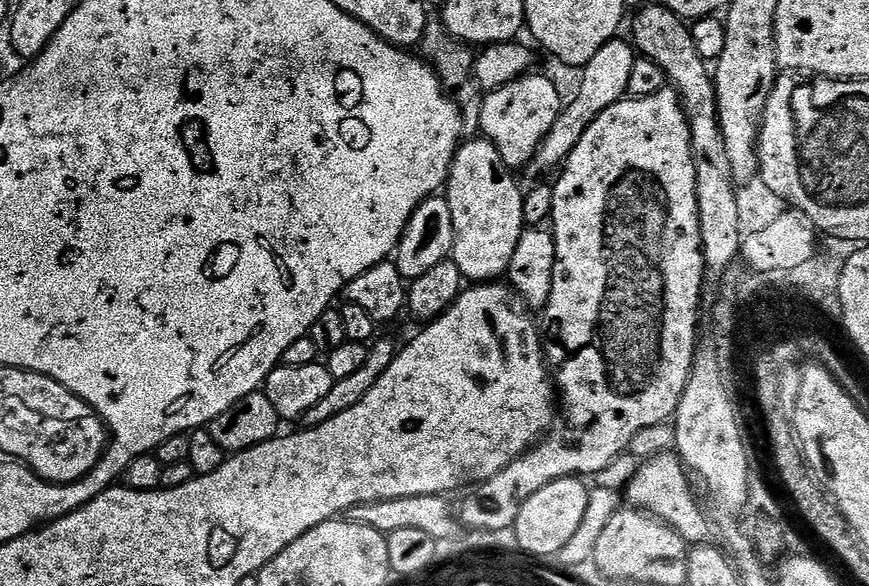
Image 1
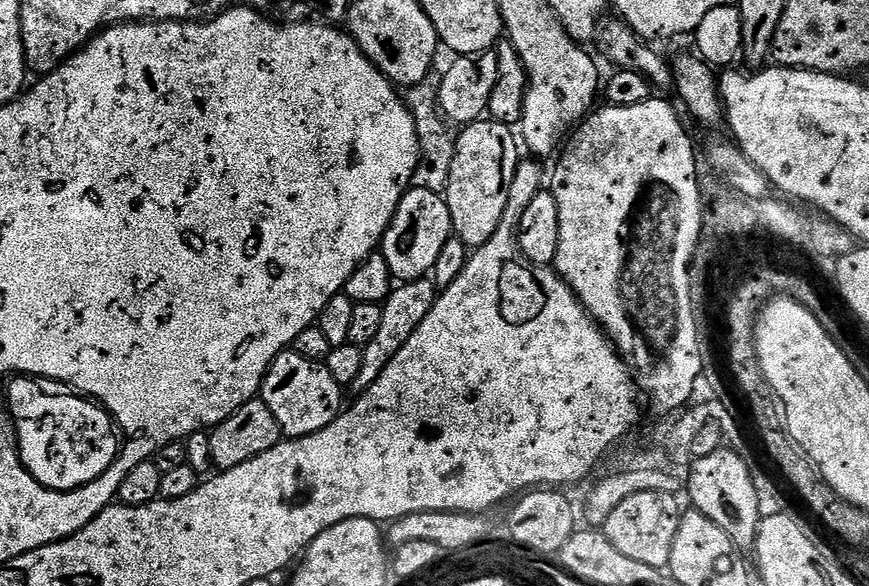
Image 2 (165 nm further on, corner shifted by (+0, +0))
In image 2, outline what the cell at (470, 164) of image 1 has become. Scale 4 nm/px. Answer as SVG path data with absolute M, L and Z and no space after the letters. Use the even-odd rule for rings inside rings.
M481 118L473 124L463 125L455 137L456 153L450 166L446 199L455 239L470 250L483 249L494 230L498 230L502 210L506 210L510 182L518 163L516 144L511 140L512 131L502 122Z

